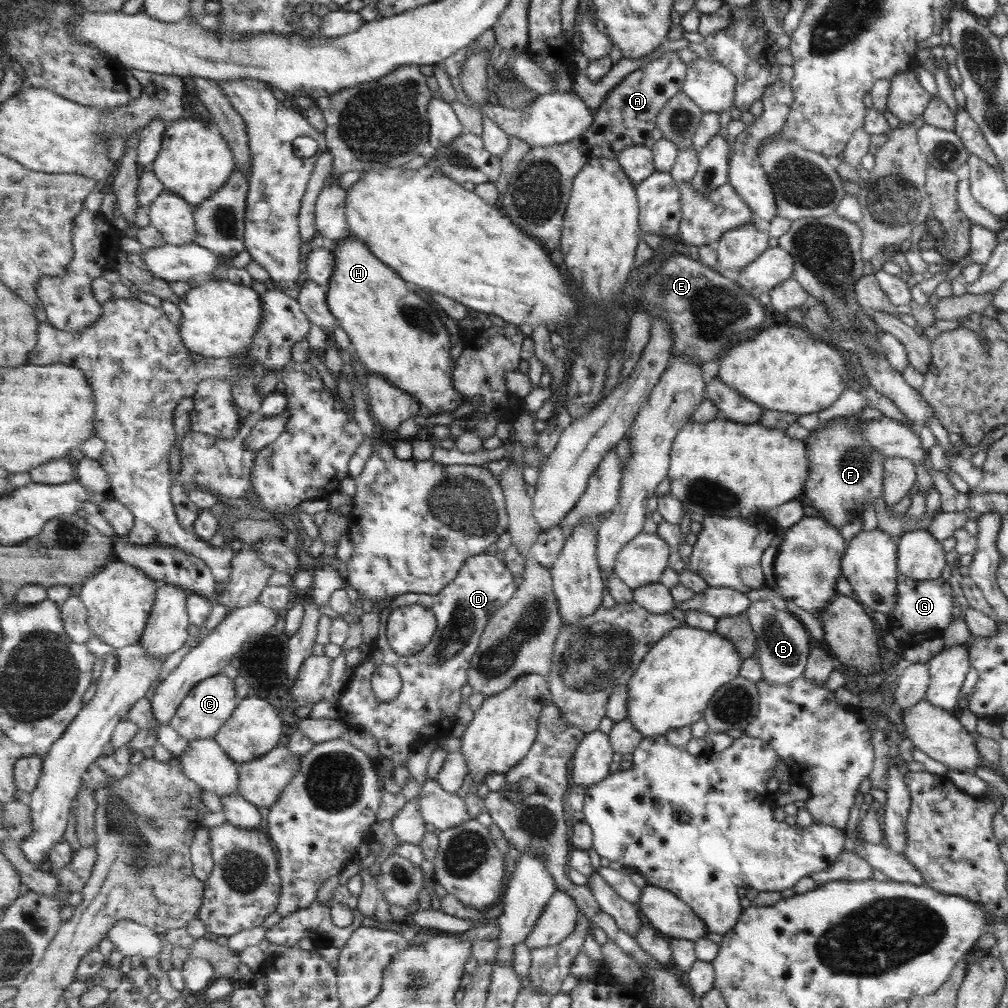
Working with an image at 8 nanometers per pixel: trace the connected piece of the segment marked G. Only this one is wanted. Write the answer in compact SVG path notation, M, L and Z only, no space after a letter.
M897 574L897 597L893 610L886 615L887 628L901 642L901 649L919 644L921 640L935 638L949 626L951 622L952 590L941 578L937 580L916 581Z

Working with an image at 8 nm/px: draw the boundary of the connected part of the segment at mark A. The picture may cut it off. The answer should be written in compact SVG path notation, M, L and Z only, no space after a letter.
M677 50L657 59L651 56L649 60L643 60L637 70L628 74L608 93L596 111L596 121L580 137L565 144L538 146L529 151L511 176L507 190L500 196L503 212L525 234L545 242L543 246L547 250L559 250L564 232L564 214L577 174L591 159L617 159L618 154L628 146L647 145L651 149L656 142L651 136L655 126L658 126L658 114L671 98L682 92L687 70L689 66L679 58Z

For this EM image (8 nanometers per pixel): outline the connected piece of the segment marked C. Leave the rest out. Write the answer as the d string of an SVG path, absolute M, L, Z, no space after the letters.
M219 673L202 680L193 688L181 706L178 706L177 714L172 718L170 725L189 741L215 739L222 726L232 717L240 701L236 681L233 682L231 678Z

